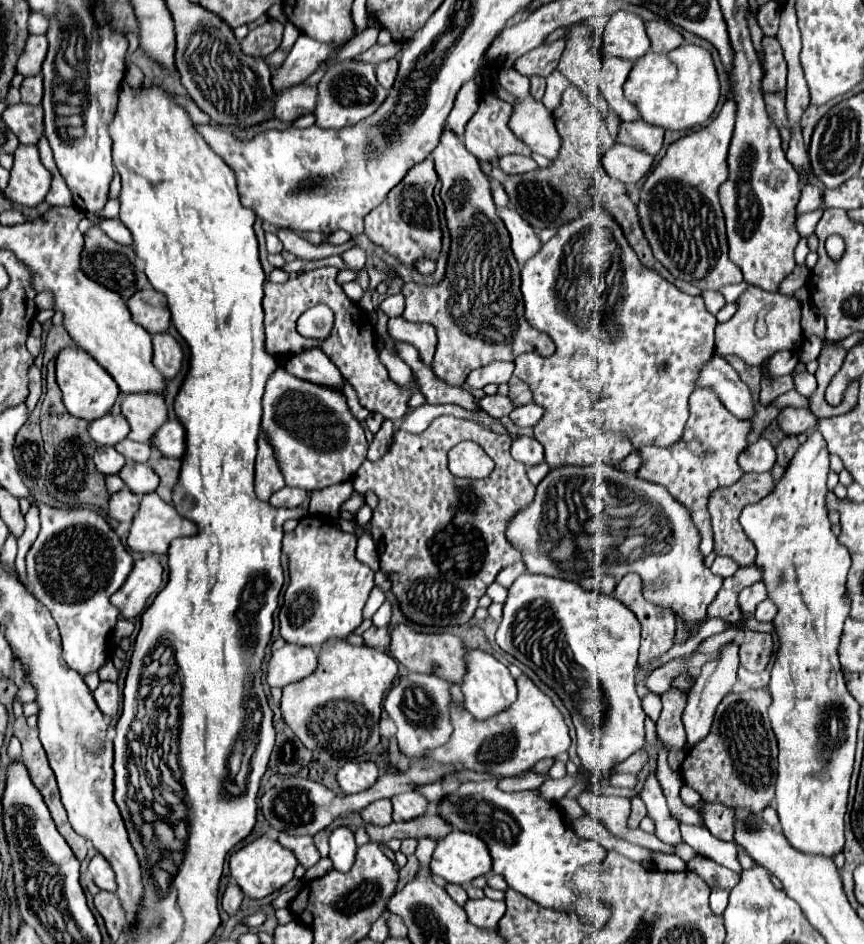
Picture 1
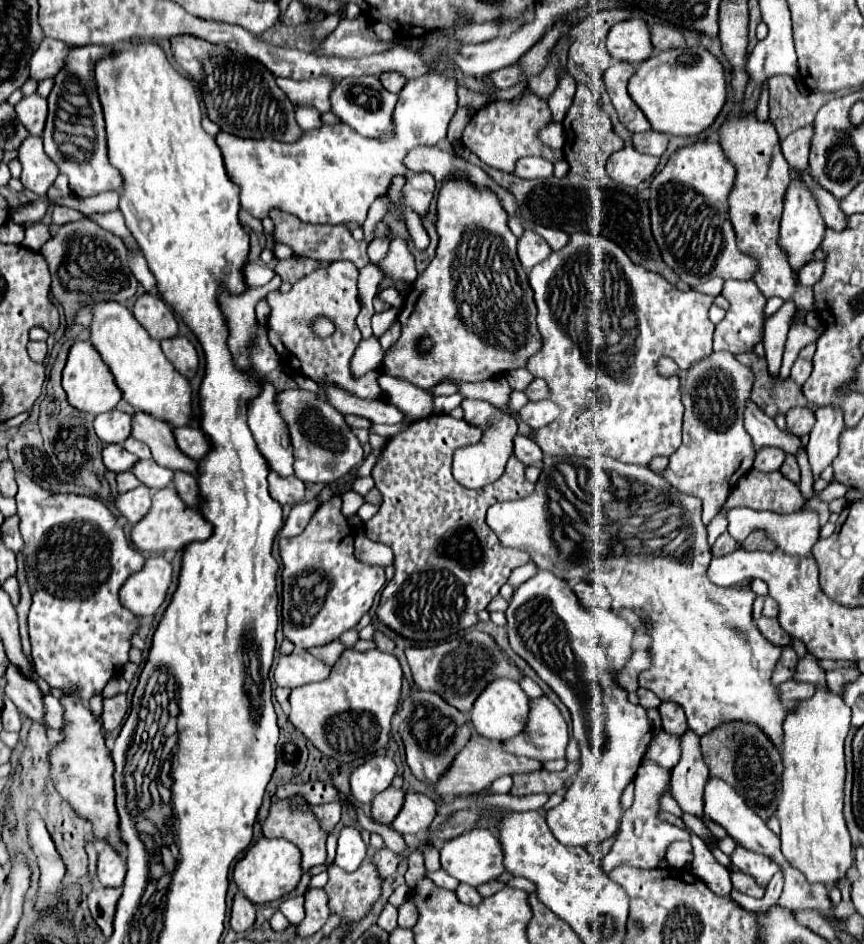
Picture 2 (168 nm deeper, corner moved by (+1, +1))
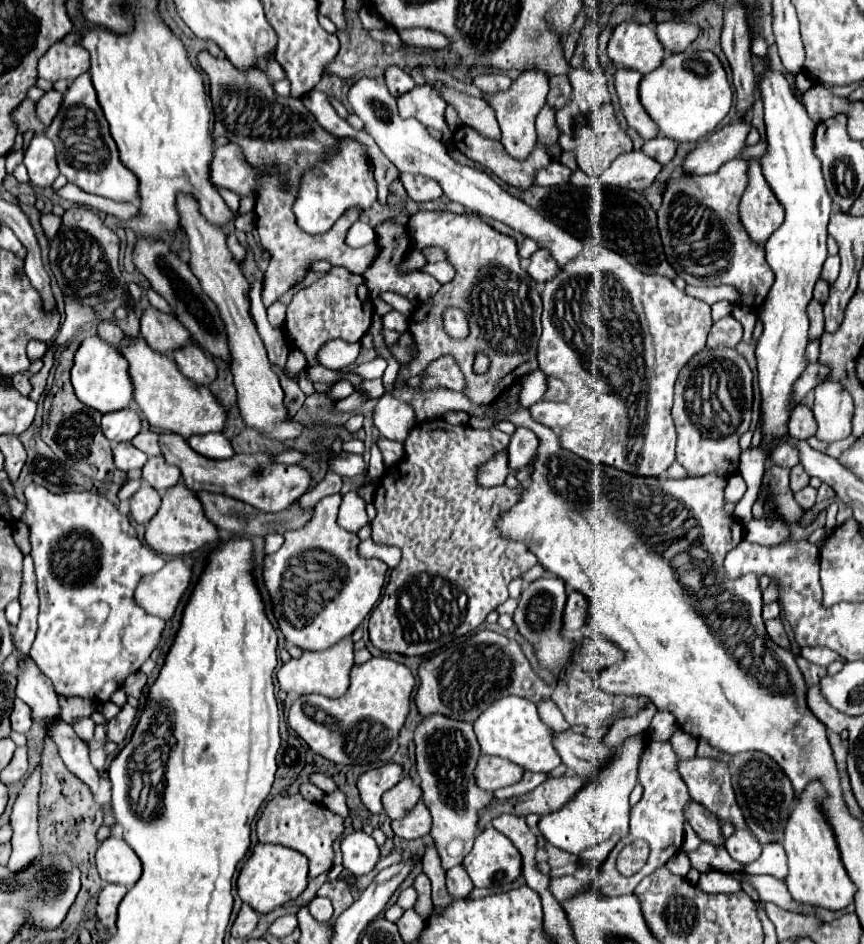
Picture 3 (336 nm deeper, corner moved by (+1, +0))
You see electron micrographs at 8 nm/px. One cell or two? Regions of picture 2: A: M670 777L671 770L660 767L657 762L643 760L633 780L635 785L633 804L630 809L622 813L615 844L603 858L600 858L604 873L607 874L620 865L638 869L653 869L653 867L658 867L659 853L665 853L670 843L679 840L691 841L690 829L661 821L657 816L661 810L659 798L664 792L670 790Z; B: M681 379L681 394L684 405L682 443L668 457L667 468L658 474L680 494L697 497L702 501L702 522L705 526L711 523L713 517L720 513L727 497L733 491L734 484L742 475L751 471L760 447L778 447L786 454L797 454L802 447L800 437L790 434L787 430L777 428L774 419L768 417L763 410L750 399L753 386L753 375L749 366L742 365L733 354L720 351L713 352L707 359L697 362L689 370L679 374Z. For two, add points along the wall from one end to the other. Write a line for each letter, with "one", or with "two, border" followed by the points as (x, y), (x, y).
A: one
B: two, border (749, 397), (744, 402), (741, 417), (744, 429), (756, 449)

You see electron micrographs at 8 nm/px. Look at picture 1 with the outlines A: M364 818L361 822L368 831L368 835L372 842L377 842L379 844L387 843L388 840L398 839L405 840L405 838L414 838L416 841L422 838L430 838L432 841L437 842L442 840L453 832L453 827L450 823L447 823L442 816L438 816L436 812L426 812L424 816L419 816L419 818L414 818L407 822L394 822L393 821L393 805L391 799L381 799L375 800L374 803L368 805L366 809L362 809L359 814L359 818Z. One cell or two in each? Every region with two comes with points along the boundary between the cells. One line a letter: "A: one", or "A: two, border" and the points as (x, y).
A: two, border (393, 821), (385, 825), (363, 824)

